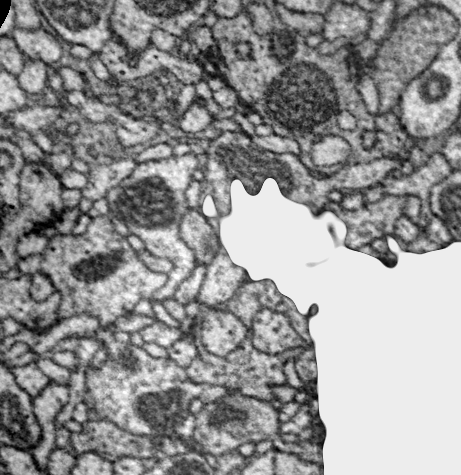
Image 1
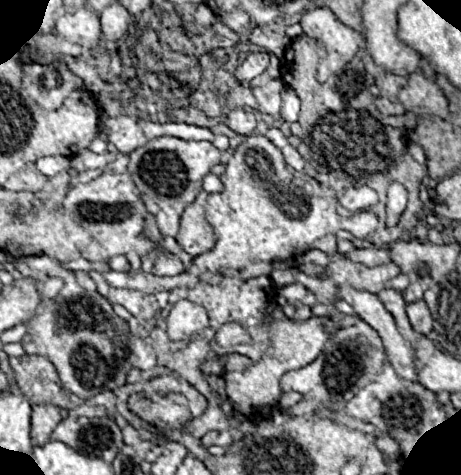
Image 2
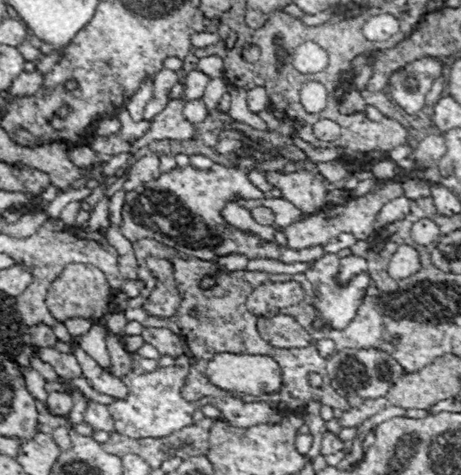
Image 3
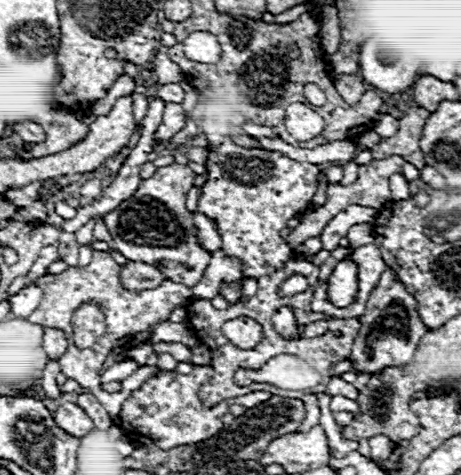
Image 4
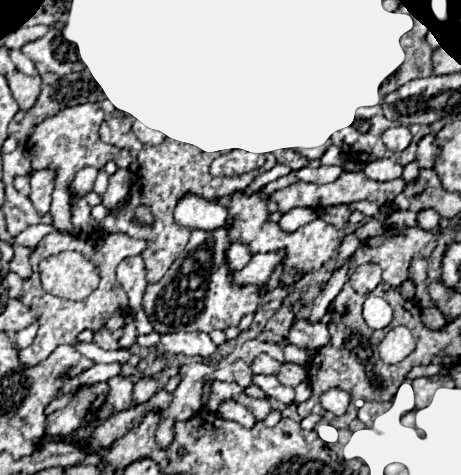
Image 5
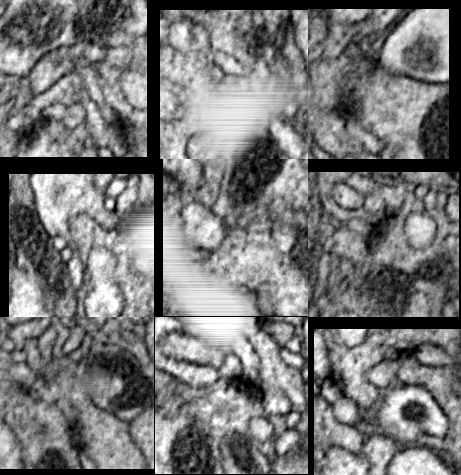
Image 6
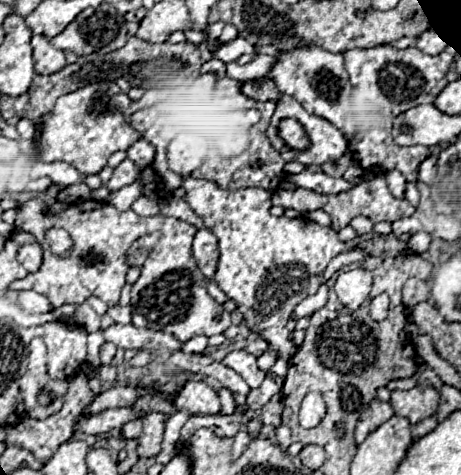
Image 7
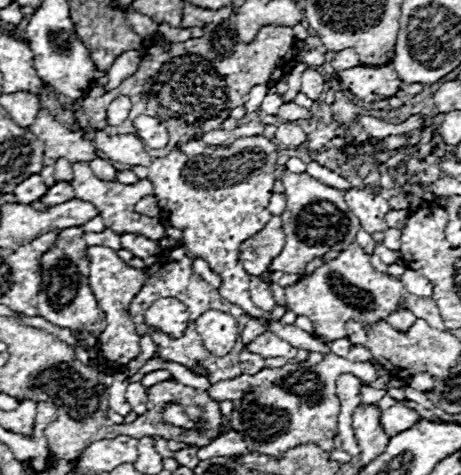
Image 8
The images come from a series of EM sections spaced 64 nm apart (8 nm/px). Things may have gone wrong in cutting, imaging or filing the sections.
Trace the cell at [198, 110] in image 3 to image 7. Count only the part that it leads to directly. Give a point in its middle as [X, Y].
[246, 364]

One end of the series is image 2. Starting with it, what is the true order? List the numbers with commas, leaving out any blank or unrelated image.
2, 8, 1, 7, 4, 6, 5, 3

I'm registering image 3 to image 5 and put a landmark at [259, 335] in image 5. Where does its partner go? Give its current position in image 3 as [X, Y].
[204, 139]

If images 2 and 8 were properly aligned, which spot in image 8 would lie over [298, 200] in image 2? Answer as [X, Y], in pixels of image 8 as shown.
[197, 168]

